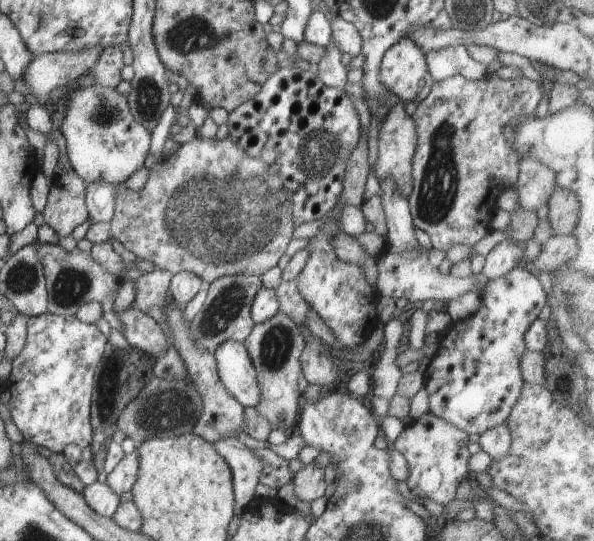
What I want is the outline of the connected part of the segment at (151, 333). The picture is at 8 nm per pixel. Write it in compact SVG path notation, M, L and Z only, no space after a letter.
M134 305L118 313L123 337L131 347L158 358L166 350L166 338L159 324Z

